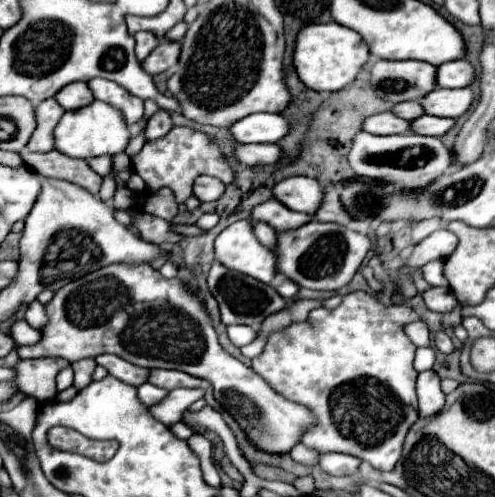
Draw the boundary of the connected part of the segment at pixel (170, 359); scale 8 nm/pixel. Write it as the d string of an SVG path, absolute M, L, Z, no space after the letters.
M114 263L98 271L92 271L76 281L70 281L68 285L56 291L54 299L46 305L46 313L50 321L42 331L42 341L32 347L28 345L18 347L20 359L62 357L68 363L74 363L84 357L114 353L138 367L178 369L192 377L206 379L214 387L214 399L222 405L224 411L228 411L234 417L234 421L246 433L248 441L256 449L272 455L290 455L292 447L300 443L302 435L316 425L316 417L306 405L284 399L258 373L254 373L250 367L246 367L242 361L238 361L220 347L204 297L196 289L184 285L184 281L180 281L178 277L174 279L162 277L150 265L136 267L128 263Z

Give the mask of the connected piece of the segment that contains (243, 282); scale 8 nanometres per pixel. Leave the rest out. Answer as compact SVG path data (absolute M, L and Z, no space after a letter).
M220 269L216 271L216 277L212 277L212 271L208 273L208 287L210 293L216 297L222 313L222 323L224 325L260 325L268 315L274 315L288 307L288 301L282 299L274 287L264 285L262 281L256 281L248 275L240 275L230 269Z

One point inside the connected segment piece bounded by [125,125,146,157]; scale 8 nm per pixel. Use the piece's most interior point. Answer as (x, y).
(135, 145)

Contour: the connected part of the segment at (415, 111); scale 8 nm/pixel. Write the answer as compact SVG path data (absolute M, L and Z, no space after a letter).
M406 101L406 103L400 103L400 105L394 105L392 113L396 113L398 117L404 117L408 121L414 121L418 117L424 115L424 109L418 101Z

